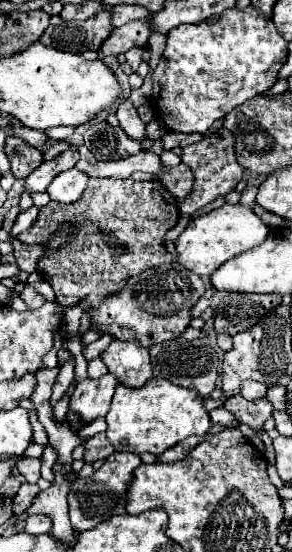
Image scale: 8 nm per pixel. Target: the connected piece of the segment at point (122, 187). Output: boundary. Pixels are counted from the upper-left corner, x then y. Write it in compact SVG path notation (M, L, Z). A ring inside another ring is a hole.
M89 178L81 200L73 204L49 202L39 210L35 224L17 238L27 244L45 242L59 224L77 224L73 240L57 252L43 256L39 264L41 276L53 286L55 298L63 306L89 302L97 308L105 298L117 294L131 276L137 276L157 264L171 262L163 248L163 236L179 220L175 196L157 180L137 182L133 178Z

